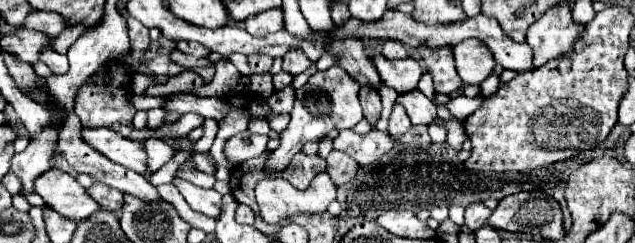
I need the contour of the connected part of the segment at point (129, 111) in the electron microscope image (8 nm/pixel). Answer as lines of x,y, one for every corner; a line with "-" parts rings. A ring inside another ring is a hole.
120,58
108,60
106,68
108,70
106,70
104,78
98,80
92,76
80,86
80,90
76,94
76,110
74,112
78,114
82,126
96,126
96,128
108,126
108,128
112,128
124,136
130,136
130,132
134,130
132,118
136,114
136,108
130,104
130,96
132,96
130,86
132,86
134,72
128,70
128,66
-
128,72
130,72
130,76
128,76

